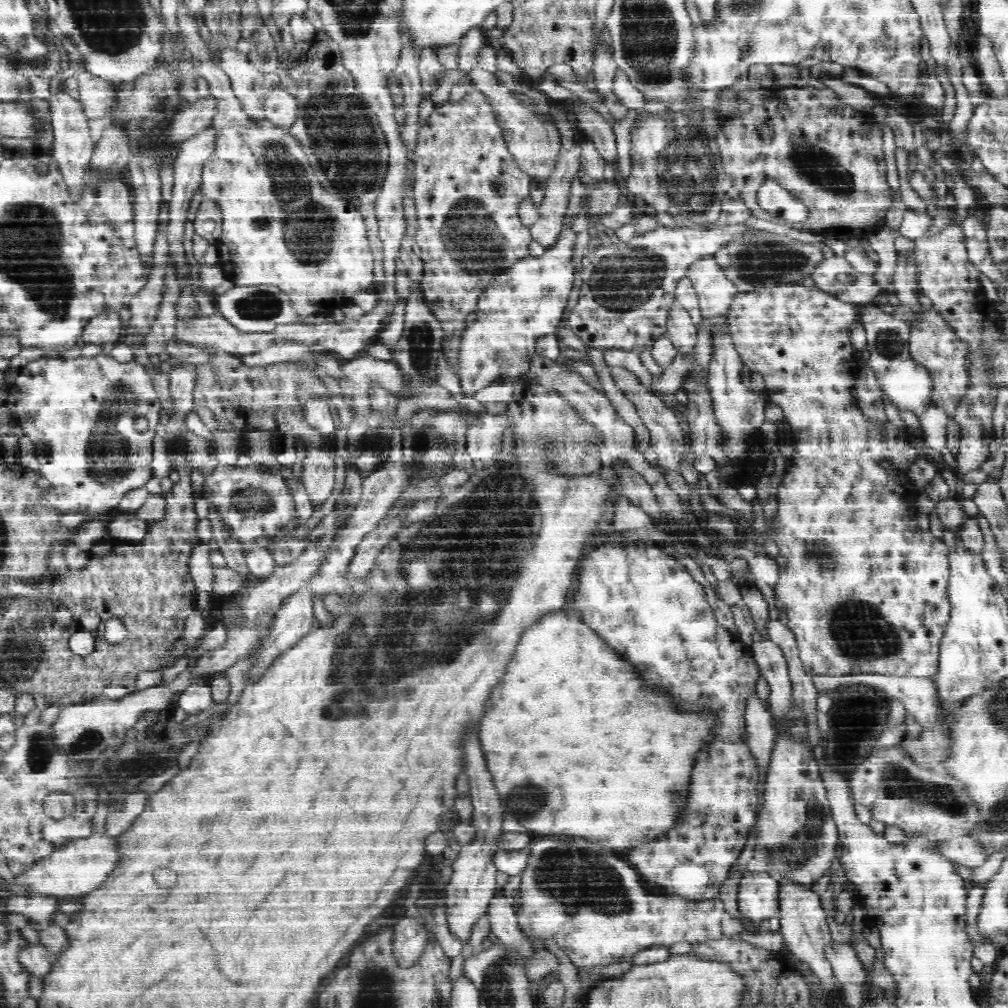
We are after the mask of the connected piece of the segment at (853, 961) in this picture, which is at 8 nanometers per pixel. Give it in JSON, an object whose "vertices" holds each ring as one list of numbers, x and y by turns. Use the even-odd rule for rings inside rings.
{"vertices":[[831,937,824,947,825,957,833,966,835,977,841,983,860,984,866,979,860,959,849,942,838,941]]}

